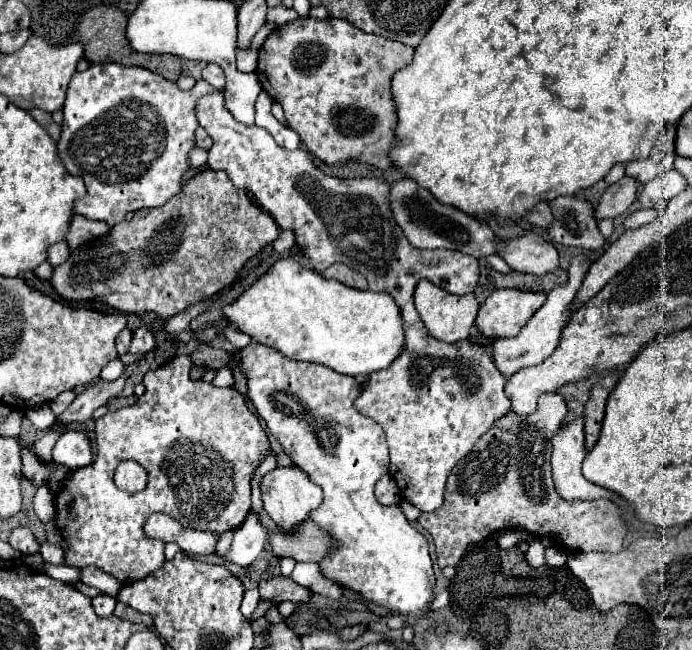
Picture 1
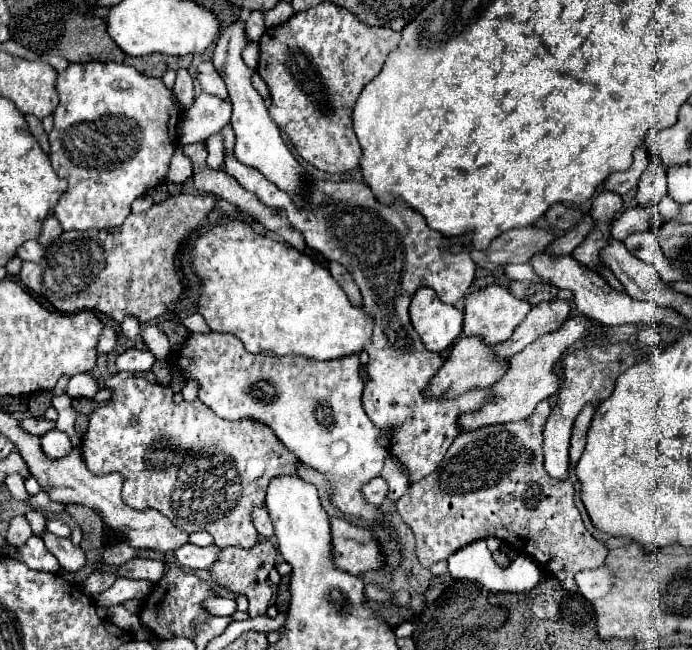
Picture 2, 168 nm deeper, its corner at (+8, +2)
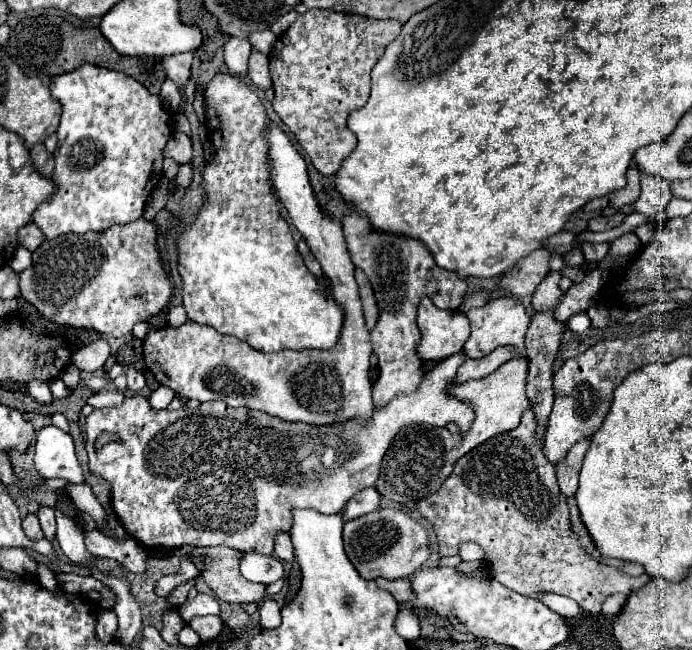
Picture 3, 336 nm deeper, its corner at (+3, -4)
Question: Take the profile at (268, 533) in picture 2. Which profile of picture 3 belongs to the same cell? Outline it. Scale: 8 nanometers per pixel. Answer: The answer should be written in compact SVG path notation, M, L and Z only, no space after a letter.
M283 532L283 534L279 534L275 538L275 556L281 558L281 560L287 560L287 562L291 562L295 558L293 544L291 544L291 536L289 534Z

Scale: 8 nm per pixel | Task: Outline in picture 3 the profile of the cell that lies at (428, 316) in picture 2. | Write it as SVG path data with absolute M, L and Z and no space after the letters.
M423 298L417 308L421 340L417 356L421 360L445 360L461 352L469 338L469 320L457 310L439 310L431 298Z

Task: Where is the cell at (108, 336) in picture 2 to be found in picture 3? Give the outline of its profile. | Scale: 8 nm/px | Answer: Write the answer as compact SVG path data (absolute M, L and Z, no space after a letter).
M93 340L73 356L73 365L81 372L97 372L105 366L109 358L109 344L105 340Z

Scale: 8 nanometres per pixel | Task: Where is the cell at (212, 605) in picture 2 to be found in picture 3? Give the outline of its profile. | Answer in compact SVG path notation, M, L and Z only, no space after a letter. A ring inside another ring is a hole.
M197 594L193 600L187 600L179 608L179 614L183 614L183 620L189 620L193 616L209 616L209 614L219 614L219 602L213 596L207 594ZM183 608L183 610L181 610Z

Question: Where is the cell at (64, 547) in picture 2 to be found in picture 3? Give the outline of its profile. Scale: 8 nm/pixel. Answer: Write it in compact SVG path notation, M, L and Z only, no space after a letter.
M39 506L37 518L41 522L45 538L51 540L55 536L55 508L51 508L51 506Z

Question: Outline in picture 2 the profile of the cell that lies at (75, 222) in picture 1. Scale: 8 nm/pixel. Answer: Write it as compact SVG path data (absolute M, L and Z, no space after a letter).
M48 214L46 216L46 222L44 222L44 232L38 238L38 242L42 246L48 246L54 238L60 238L60 236L62 236L62 226L58 226L58 220L52 214Z

